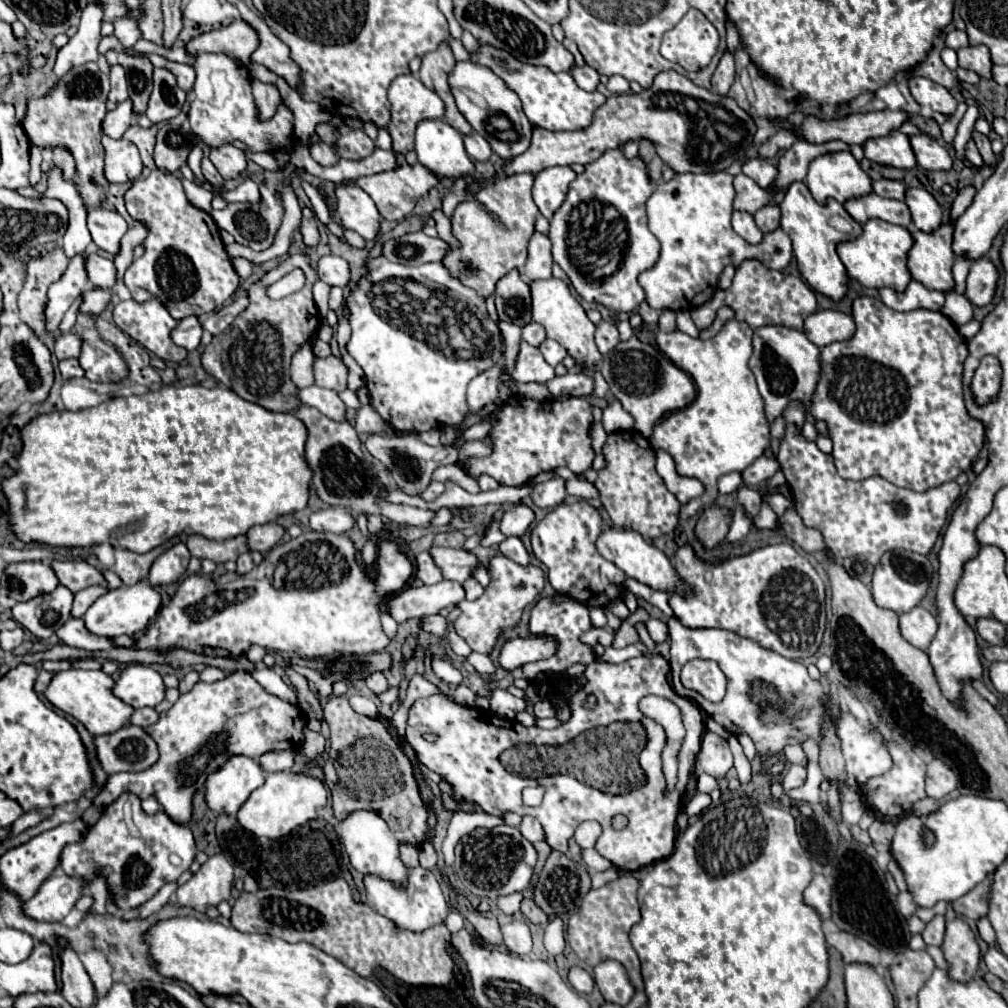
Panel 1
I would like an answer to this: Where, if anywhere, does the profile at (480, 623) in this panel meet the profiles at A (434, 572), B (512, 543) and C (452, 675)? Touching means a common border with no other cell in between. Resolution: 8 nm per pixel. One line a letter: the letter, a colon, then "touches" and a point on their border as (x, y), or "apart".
A: apart
B: touches (513, 560)
C: apart

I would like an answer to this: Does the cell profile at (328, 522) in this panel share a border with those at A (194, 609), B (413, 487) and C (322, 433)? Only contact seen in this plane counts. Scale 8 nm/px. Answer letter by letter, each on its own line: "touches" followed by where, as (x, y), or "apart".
A: touches (326, 531)
B: apart
C: touches (342, 507)

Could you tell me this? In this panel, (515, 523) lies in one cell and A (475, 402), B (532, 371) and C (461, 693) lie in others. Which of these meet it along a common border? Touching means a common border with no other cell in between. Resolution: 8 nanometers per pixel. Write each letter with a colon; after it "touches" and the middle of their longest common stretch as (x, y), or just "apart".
A: apart
B: apart
C: apart

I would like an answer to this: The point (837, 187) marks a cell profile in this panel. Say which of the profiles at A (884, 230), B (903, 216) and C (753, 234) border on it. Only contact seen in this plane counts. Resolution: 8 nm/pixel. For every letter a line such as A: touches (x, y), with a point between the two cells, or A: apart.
A: apart
B: touches (858, 197)
C: apart

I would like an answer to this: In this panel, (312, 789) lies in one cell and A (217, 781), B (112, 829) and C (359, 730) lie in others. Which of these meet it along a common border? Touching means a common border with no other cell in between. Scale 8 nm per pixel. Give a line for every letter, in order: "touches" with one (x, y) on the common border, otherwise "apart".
A: touches (251, 792)
B: apart
C: touches (329, 790)

